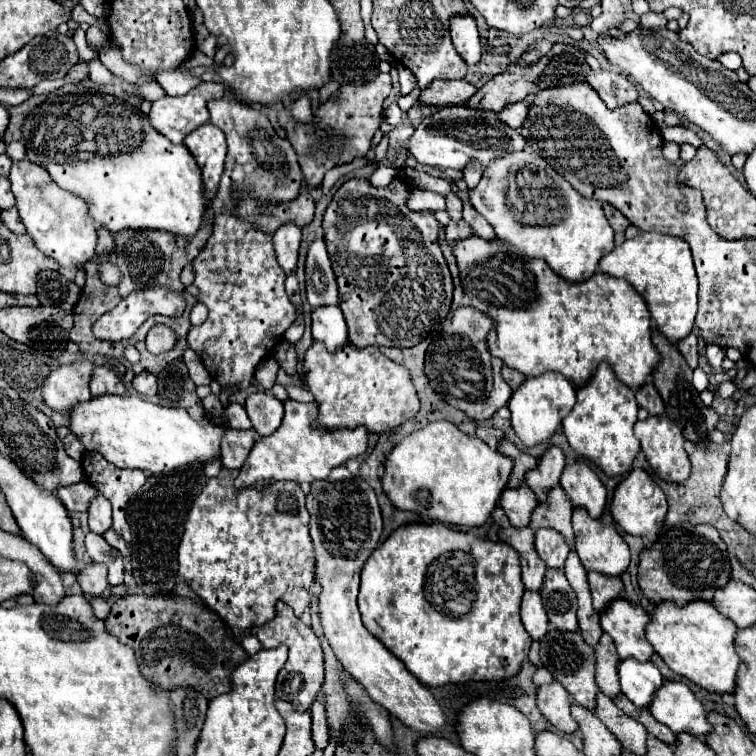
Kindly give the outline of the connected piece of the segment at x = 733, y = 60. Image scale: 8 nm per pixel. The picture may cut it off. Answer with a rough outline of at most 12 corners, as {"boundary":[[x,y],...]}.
{"boundary":[[737,52],[721,54],[717,58],[727,70],[736,71],[742,66]]}

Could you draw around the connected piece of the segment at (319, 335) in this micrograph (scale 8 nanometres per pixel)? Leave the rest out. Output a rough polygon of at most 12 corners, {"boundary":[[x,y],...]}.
{"boundary":[[339,306],[313,308],[313,340],[327,350],[349,342]]}

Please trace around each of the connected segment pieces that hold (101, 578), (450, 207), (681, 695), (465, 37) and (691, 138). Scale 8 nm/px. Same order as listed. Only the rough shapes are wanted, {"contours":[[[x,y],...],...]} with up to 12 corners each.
{"contours":[[[85,564],[77,582],[85,596],[107,590],[107,568]],[[455,192],[445,196],[447,212],[453,220],[461,218],[461,200]],[[679,680],[663,682],[649,704],[675,734],[703,740],[713,730],[703,704]],[[471,14],[451,16],[453,46],[469,66],[481,60]],[[661,126],[667,142],[703,146],[703,140],[685,126]]]}

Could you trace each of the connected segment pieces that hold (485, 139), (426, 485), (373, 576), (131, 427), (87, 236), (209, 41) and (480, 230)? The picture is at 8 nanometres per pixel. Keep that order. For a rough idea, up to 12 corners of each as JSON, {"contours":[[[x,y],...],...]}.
{"contours":[[[439,108],[395,144],[421,164],[463,170],[519,152],[495,112]],[[437,420],[385,460],[399,510],[483,526],[513,460]],[[437,522],[363,564],[359,610],[421,684],[501,680],[519,556]],[[97,396],[69,430],[117,468],[219,456],[225,426],[139,396]],[[13,162],[9,182],[37,248],[59,266],[95,256],[85,200],[45,168]],[[209,35],[196,49],[209,57],[217,50],[217,38]],[[463,202],[463,220],[481,238],[493,240],[493,226],[469,204]]]}

